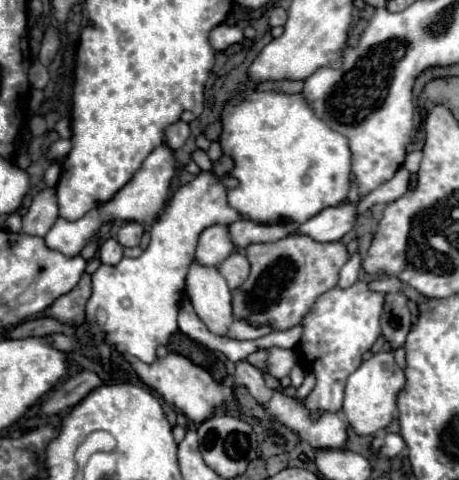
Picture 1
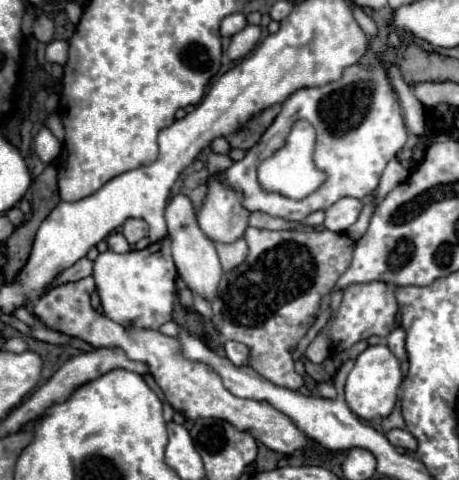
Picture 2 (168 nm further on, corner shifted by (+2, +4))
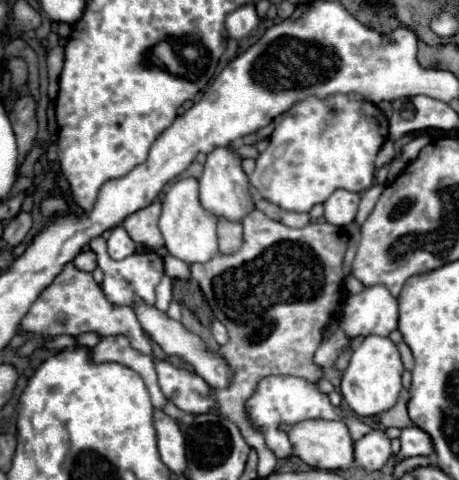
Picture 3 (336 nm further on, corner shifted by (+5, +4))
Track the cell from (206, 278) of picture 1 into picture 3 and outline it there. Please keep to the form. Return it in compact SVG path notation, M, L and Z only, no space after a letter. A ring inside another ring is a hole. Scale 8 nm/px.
M182 178L176 180L170 190L164 194L162 200L162 216L158 228L164 236L164 246L168 254L184 260L186 264L192 262L206 262L212 254L218 254L218 240L216 240L216 222L218 218L204 210L198 200L198 180L196 178Z

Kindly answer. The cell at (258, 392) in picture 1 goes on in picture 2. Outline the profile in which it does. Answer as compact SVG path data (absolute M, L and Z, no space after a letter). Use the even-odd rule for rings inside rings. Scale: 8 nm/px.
M225 342L225 354L235 366L247 366L247 356L249 356L247 346L239 342Z

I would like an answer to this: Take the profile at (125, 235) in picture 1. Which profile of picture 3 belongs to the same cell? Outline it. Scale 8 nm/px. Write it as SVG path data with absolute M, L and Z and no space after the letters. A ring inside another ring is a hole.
M150 204L134 214L130 214L122 226L130 234L130 238L136 244L144 244L150 250L156 250L164 244L162 234L158 230L158 218L160 218L160 204Z

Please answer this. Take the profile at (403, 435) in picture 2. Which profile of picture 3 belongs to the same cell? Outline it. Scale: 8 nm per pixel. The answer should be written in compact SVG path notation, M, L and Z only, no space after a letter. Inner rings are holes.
M408 426L402 430L400 434L400 442L402 448L396 454L396 462L400 464L404 458L410 456L432 456L434 454L434 446L432 446L432 438L428 436L428 432L424 432L418 426Z

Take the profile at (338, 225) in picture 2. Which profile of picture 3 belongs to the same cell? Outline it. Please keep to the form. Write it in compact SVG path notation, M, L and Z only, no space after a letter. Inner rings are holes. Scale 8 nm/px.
M336 190L324 202L324 218L334 226L348 226L358 210L360 194L350 190Z

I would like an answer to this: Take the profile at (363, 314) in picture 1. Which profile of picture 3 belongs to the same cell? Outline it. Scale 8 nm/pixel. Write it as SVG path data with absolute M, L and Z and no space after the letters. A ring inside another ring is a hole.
M386 286L364 288L360 294L346 298L340 326L350 338L370 334L388 336L398 328L398 300Z

